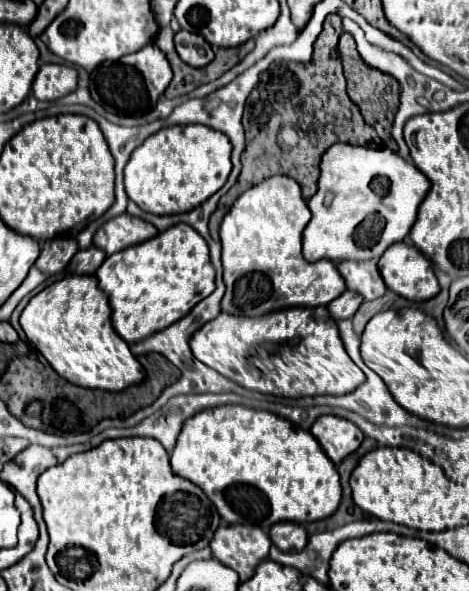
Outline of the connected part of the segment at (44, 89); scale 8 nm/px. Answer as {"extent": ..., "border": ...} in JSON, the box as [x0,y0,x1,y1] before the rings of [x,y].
{"extent":[33,64,77,100],"border":[[[43,64],[33,82],[33,94],[37,100],[57,100],[77,86],[77,72],[63,64]]]}

